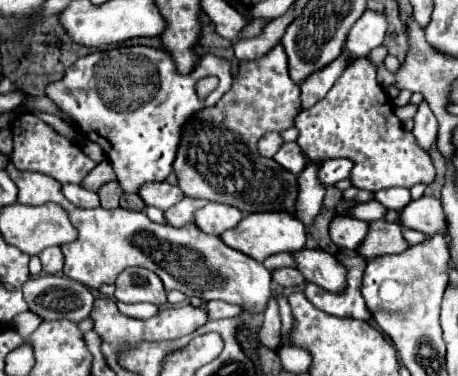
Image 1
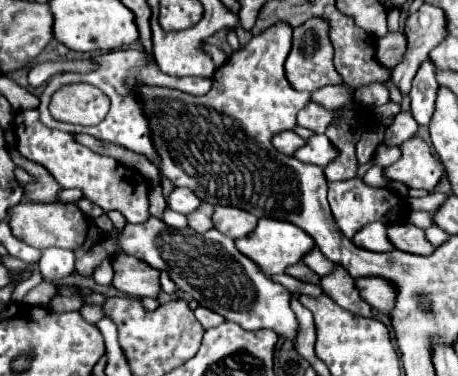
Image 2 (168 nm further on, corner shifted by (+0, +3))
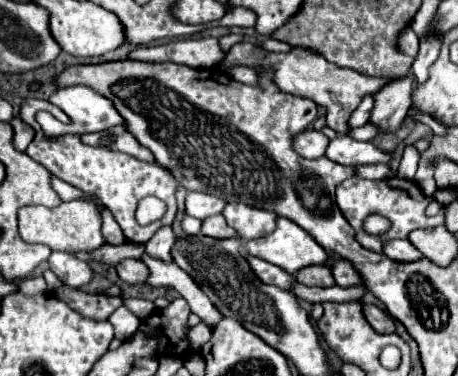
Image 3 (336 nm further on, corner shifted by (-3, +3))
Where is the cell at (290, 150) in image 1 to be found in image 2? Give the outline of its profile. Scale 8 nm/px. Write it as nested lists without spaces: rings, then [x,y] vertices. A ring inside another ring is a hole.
[[[311,136],[305,142],[305,146],[295,150],[293,158],[307,162],[307,164],[325,166],[335,158],[335,148],[331,148],[331,142],[327,140],[327,136]]]

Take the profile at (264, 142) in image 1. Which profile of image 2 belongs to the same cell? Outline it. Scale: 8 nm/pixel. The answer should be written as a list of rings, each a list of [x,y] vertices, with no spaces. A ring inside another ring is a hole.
[[[287,130],[287,132],[279,132],[273,136],[273,146],[281,152],[281,154],[287,154],[291,156],[295,152],[295,148],[301,148],[305,144],[303,138],[299,138],[295,132]]]

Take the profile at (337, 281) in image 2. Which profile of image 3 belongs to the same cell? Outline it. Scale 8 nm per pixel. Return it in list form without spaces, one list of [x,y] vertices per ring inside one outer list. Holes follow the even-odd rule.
[[[364,304],[364,316],[368,318],[370,326],[372,326],[376,332],[380,332],[380,334],[392,334],[392,332],[396,332],[396,326],[394,326],[392,316],[384,314],[384,310],[380,310],[378,306]]]

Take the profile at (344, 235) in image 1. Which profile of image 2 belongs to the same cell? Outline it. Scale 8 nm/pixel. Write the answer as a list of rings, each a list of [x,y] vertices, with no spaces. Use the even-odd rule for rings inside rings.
[[[371,222],[367,226],[363,226],[353,238],[351,242],[355,246],[361,246],[365,250],[375,250],[375,252],[383,252],[383,250],[391,250],[391,242],[385,236],[385,228],[383,222]]]

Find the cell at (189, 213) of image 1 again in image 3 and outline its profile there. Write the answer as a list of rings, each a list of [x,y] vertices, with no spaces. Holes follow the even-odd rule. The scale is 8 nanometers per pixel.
[[[214,216],[210,220],[204,220],[202,224],[202,234],[216,238],[216,240],[224,240],[224,238],[240,238],[238,232],[234,228],[230,228],[224,220],[224,216]]]

